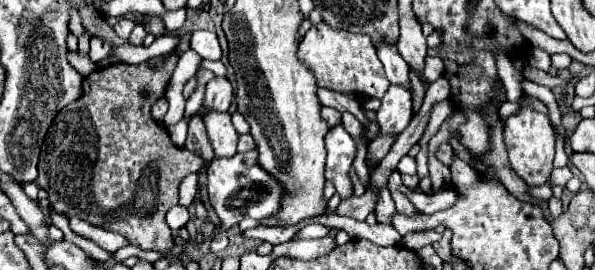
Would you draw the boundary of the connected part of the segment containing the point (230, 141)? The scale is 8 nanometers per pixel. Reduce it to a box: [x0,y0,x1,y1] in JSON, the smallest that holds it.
[205,113,239,157]

